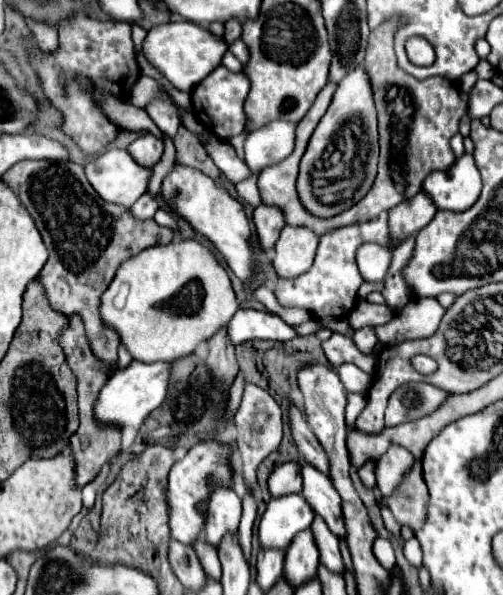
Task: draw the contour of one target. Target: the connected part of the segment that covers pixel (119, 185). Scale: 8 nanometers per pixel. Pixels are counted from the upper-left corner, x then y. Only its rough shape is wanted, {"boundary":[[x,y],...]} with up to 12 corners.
{"boundary":[[126,149],[84,165],[96,193],[132,207],[148,191],[152,169]]}

